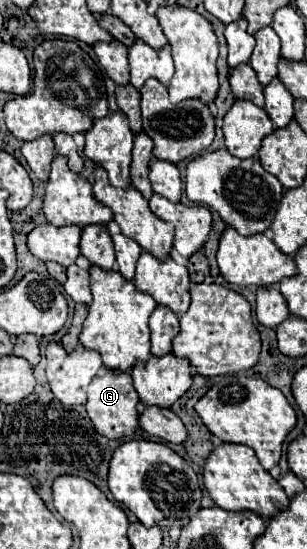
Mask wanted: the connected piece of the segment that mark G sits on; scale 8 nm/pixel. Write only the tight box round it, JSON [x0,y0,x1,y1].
[85,369,139,439]

